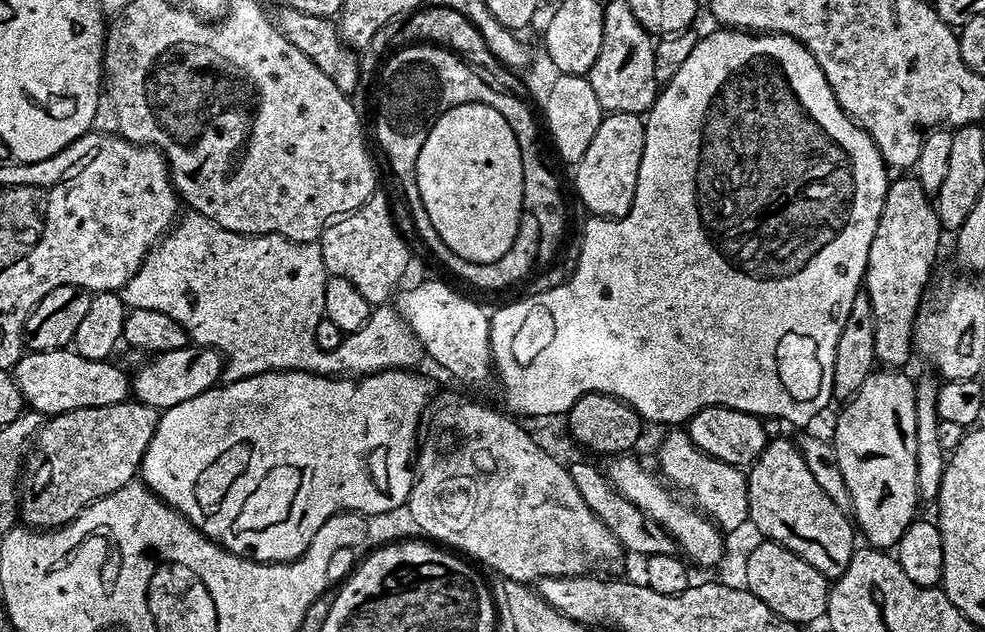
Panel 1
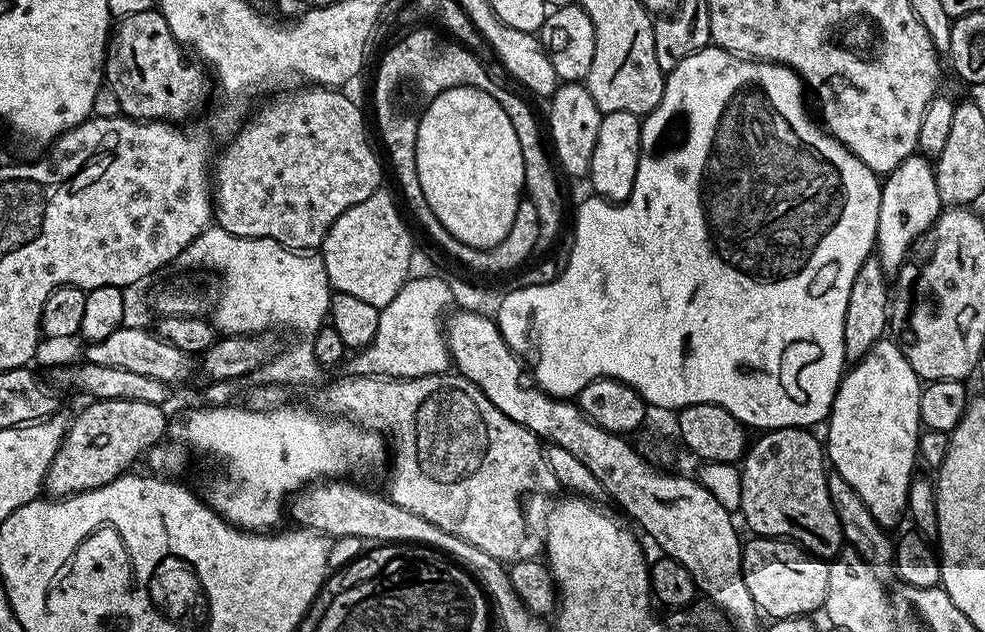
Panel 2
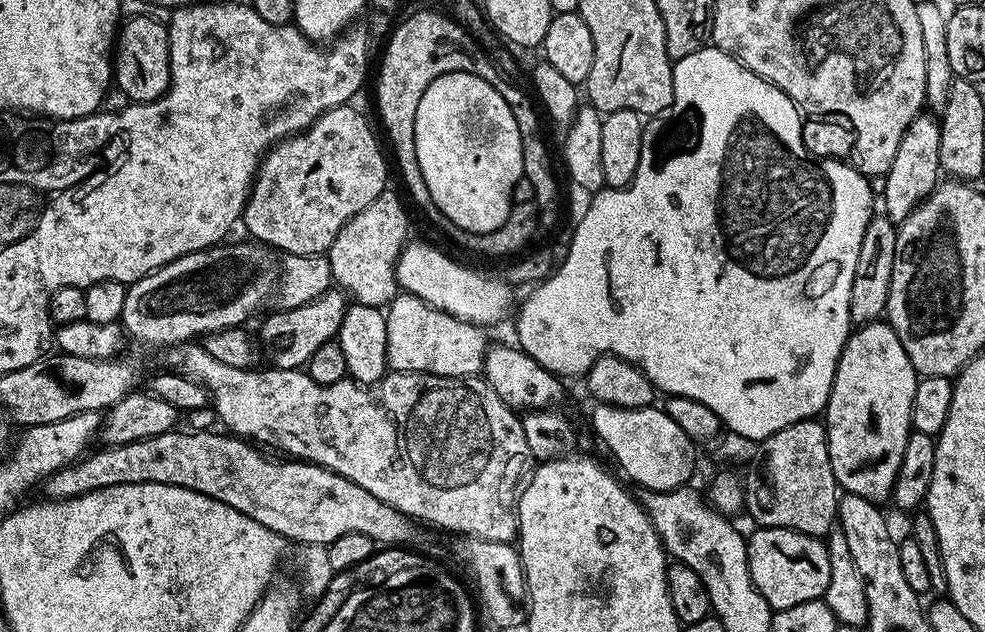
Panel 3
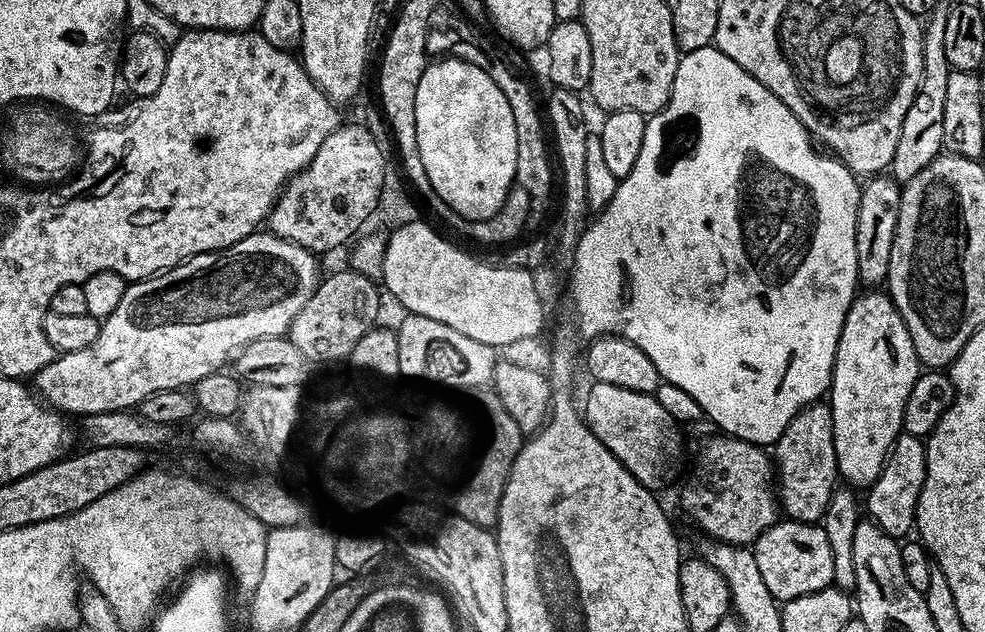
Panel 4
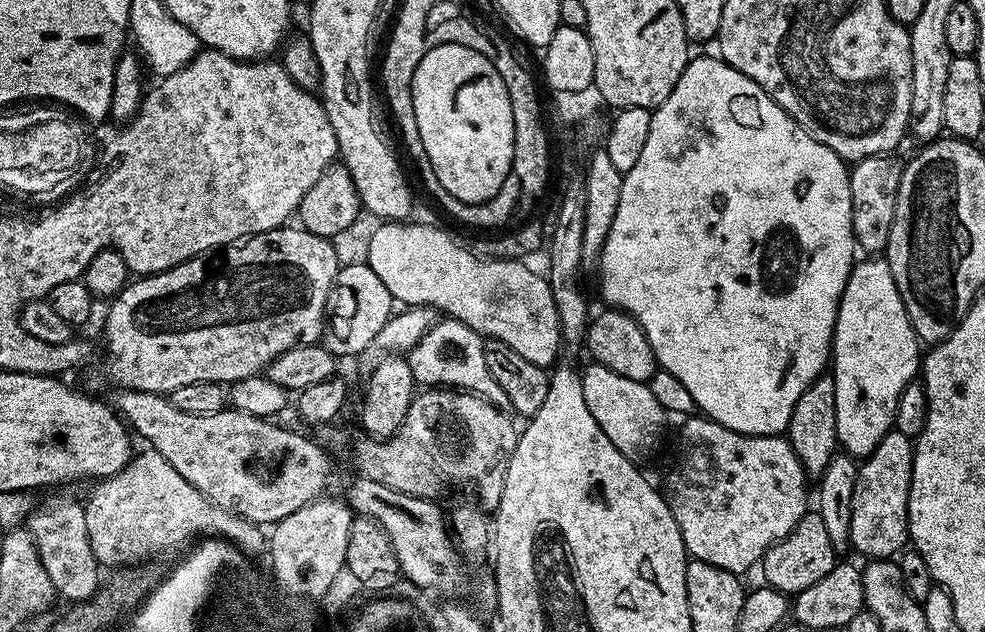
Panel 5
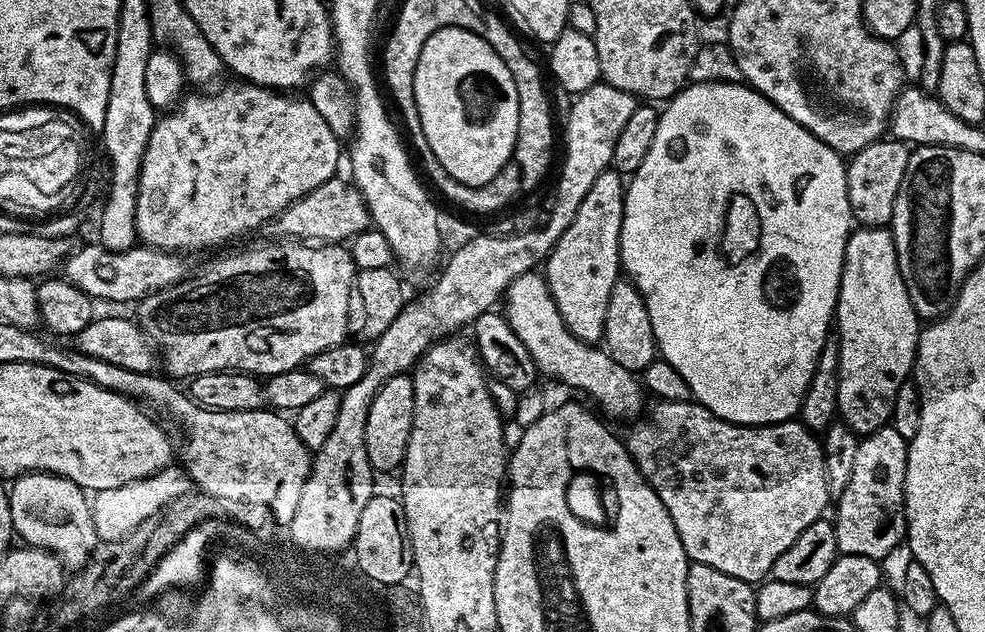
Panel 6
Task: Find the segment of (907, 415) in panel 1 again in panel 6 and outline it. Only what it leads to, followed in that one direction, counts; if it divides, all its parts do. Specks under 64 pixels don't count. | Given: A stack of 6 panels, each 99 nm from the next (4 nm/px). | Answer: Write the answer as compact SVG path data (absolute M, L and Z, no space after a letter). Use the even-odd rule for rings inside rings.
M860 226L849 236L844 251L844 269L840 279L840 293L836 299L834 324L837 329L840 327L838 416L853 432L865 437L891 421L898 386L902 386L913 375L916 341L922 331L922 321L910 302L910 294L906 294L906 282L902 282L902 274L898 270L894 238L887 227Z

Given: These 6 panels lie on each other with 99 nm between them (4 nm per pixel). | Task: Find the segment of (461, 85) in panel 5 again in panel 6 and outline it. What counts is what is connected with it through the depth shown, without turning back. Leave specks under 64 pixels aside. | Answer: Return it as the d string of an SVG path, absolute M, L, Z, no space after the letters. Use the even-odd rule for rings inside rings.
M451 24L449 28L434 30L434 34L430 34L430 38L426 38L426 46L422 46L422 54L418 54L418 66L414 70L414 94L410 100L416 105L418 118L422 118L422 134L426 138L430 150L434 150L434 158L438 158L442 169L450 174L450 178L456 179L466 186L486 186L486 182L490 182L490 178L494 178L494 174L498 174L498 170L502 170L502 166L506 166L513 159L518 138L518 90L514 87L514 78L510 78L510 70L506 66L506 62L502 62L502 58L498 58L498 54L494 54L494 46L490 46L490 42L486 42L486 38L474 34L471 28Z

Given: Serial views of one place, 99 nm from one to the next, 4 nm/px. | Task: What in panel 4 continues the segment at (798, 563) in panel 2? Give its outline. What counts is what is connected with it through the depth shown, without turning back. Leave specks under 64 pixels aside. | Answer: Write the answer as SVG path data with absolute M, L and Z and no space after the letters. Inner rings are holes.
M781 519L762 533L756 543L751 545L754 562L758 562L758 571L762 574L762 582L766 582L766 590L778 602L802 598L806 594L814 594L818 590L829 587L833 583L834 557L831 554L826 530L816 522Z

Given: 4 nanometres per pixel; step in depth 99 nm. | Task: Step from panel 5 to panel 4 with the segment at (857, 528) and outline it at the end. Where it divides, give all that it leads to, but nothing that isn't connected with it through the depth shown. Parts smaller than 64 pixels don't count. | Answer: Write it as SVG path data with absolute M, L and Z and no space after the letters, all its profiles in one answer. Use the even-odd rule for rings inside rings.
M902 432L892 444L888 460L882 466L878 478L866 489L868 495L867 519L873 520L887 536L904 538L913 531L916 523L916 507L926 482L926 446L919 436Z

